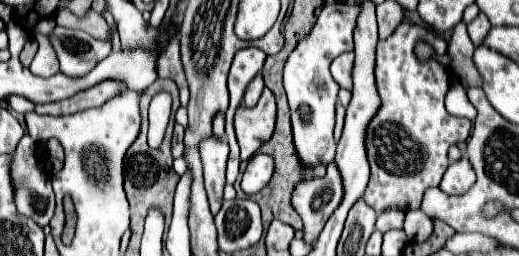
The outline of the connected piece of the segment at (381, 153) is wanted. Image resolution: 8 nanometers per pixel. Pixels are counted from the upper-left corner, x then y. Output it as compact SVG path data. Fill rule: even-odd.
M402 22L390 38L376 44L374 78L382 104L366 130L370 182L362 196L375 211L384 211L388 206L420 208L424 190L438 186L442 180L450 144L466 140L472 128L470 120L456 118L444 108L444 96L450 88L446 68L434 58L422 62L414 54L416 42L428 42L434 54L444 54L448 50L446 42L430 28L414 26Z

